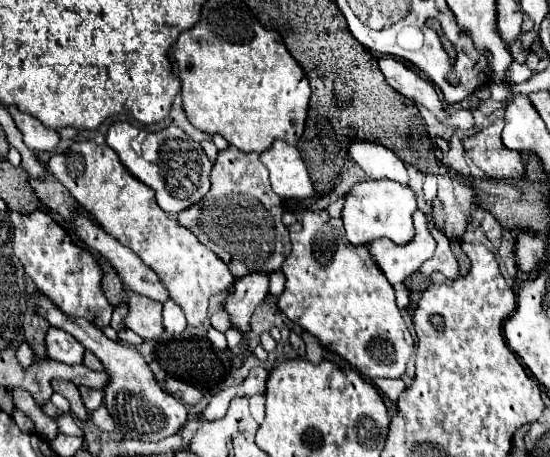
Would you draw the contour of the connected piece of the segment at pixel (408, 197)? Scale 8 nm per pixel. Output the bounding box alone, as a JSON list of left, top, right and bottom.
[342,179,416,245]

